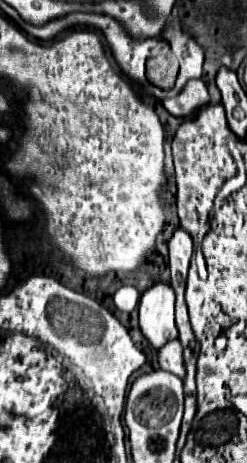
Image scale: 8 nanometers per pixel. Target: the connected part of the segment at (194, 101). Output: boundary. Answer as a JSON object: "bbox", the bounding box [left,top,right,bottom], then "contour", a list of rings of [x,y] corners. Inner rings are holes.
{"bbox":[161,79,209,117],"contour":[[[189,79],[189,83],[185,83],[181,93],[177,93],[175,97],[165,97],[161,103],[171,115],[187,117],[195,113],[199,107],[209,103],[209,93],[201,79]]]}

